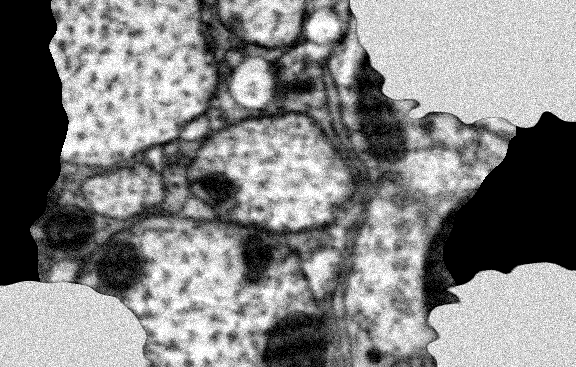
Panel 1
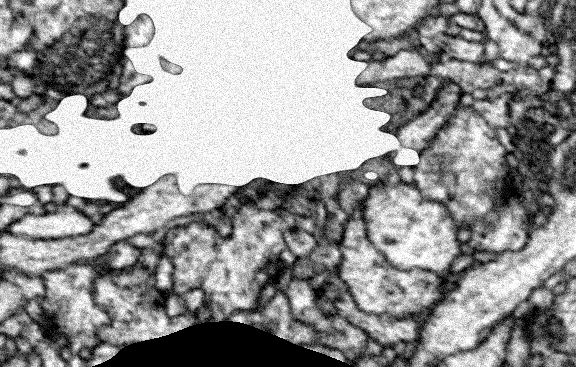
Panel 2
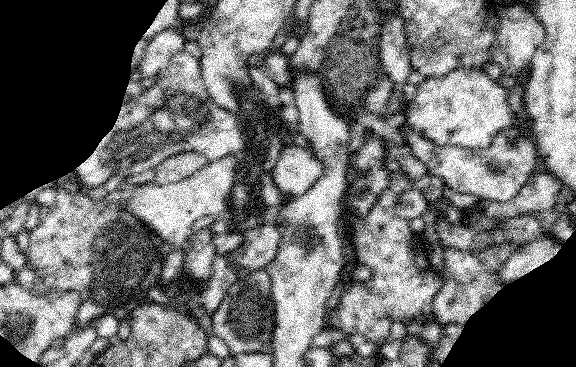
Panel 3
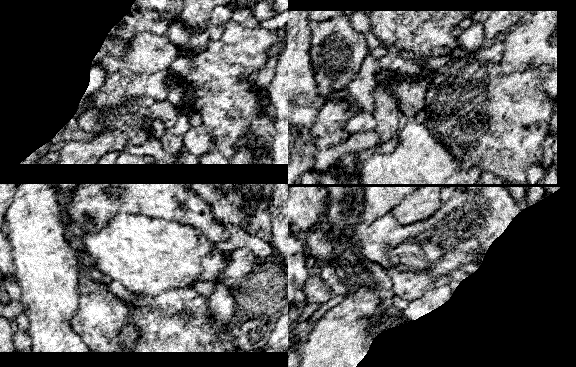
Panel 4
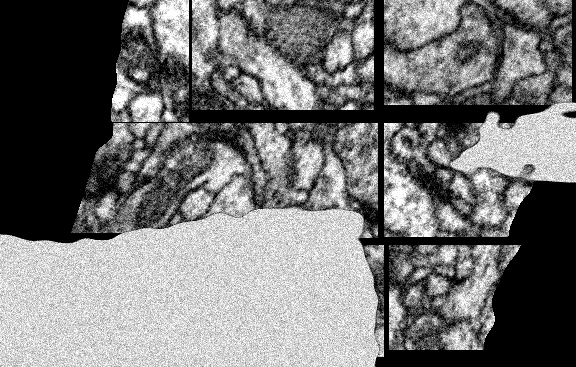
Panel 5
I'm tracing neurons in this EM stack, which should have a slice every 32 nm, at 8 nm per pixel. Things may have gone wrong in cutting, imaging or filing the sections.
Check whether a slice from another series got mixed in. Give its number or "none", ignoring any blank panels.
1

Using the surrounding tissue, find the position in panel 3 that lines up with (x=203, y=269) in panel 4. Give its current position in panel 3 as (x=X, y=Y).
(x=415, y=95)

